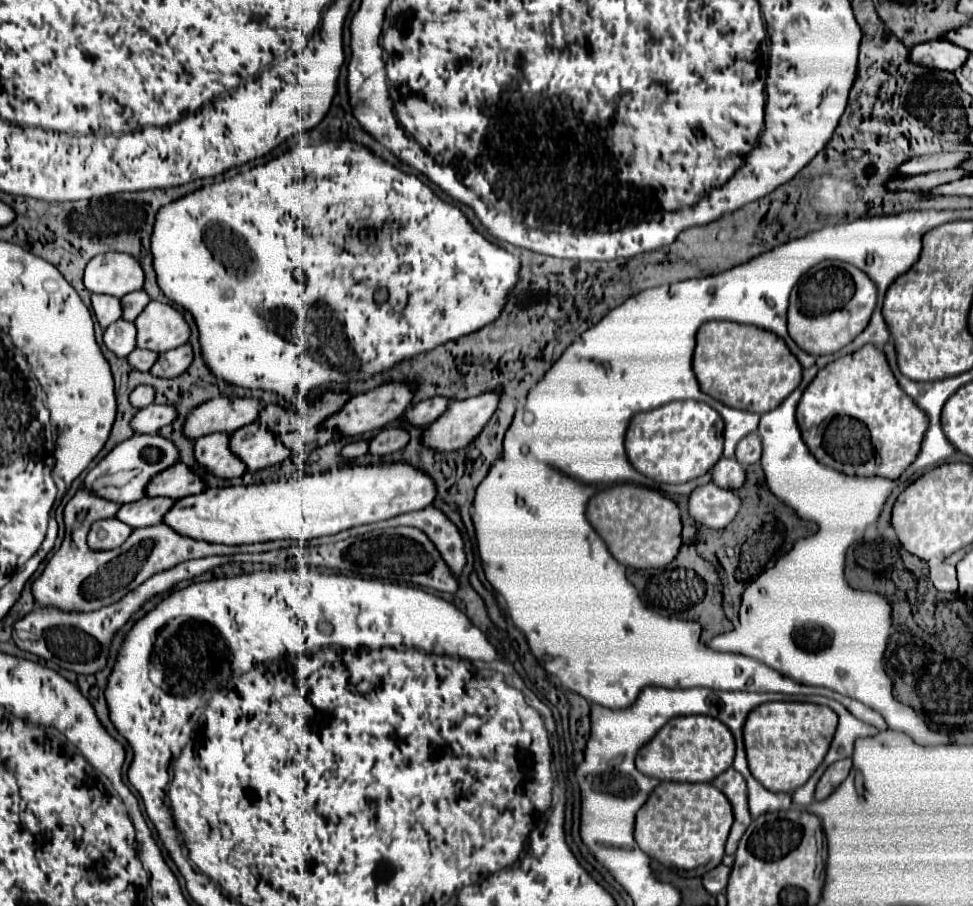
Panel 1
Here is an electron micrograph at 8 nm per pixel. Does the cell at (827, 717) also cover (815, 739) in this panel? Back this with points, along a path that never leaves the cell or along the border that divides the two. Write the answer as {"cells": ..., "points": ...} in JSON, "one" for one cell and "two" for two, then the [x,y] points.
{"cells":"one","points":[[817,722]]}

